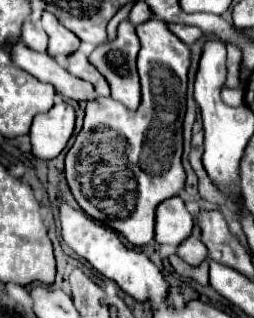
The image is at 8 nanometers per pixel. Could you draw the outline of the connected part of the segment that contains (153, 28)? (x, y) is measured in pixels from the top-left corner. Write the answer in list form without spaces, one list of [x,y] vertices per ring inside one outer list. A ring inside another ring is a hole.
[[[151,18],[137,26],[141,50],[137,56],[137,68],[141,76],[141,106],[137,112],[129,112],[123,104],[111,98],[97,98],[87,102],[85,124],[77,134],[73,146],[65,156],[65,178],[81,210],[101,224],[107,224],[119,232],[131,246],[145,246],[153,240],[155,232],[155,208],[159,202],[175,196],[185,182],[181,164],[181,124],[185,116],[185,92],[187,92],[187,70],[191,64],[189,46],[185,46],[175,34],[169,32],[167,24]]]

